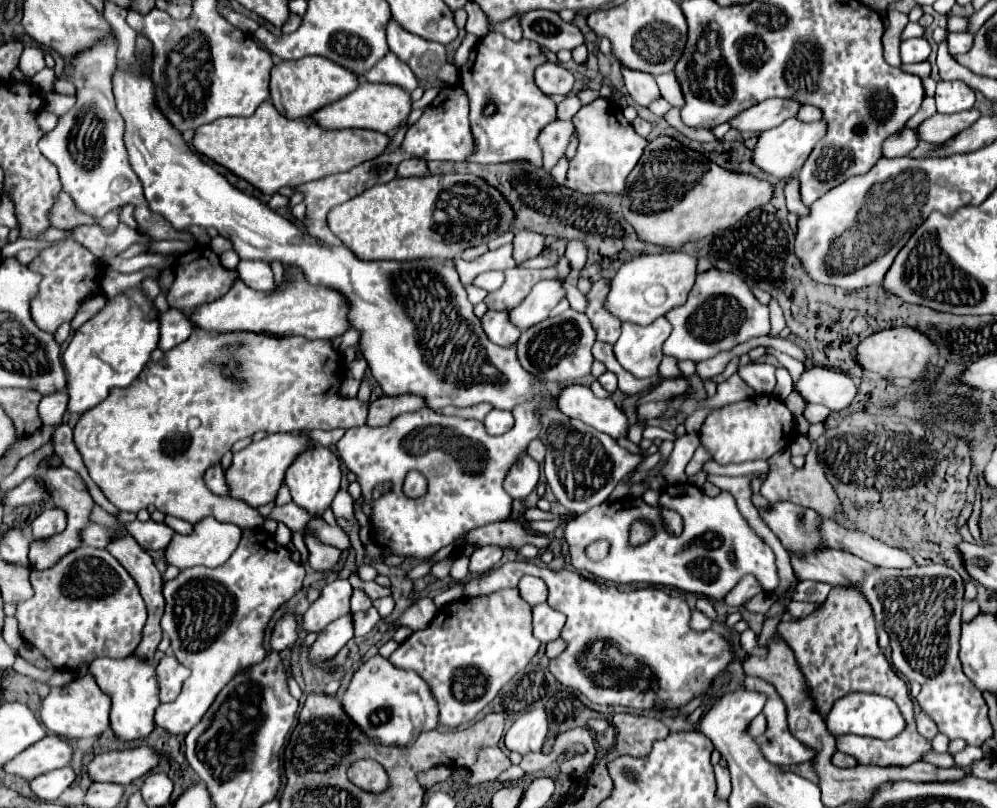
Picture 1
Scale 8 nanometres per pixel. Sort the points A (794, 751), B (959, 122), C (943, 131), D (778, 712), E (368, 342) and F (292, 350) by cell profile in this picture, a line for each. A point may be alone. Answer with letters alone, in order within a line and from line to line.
A D
B C
E
F

